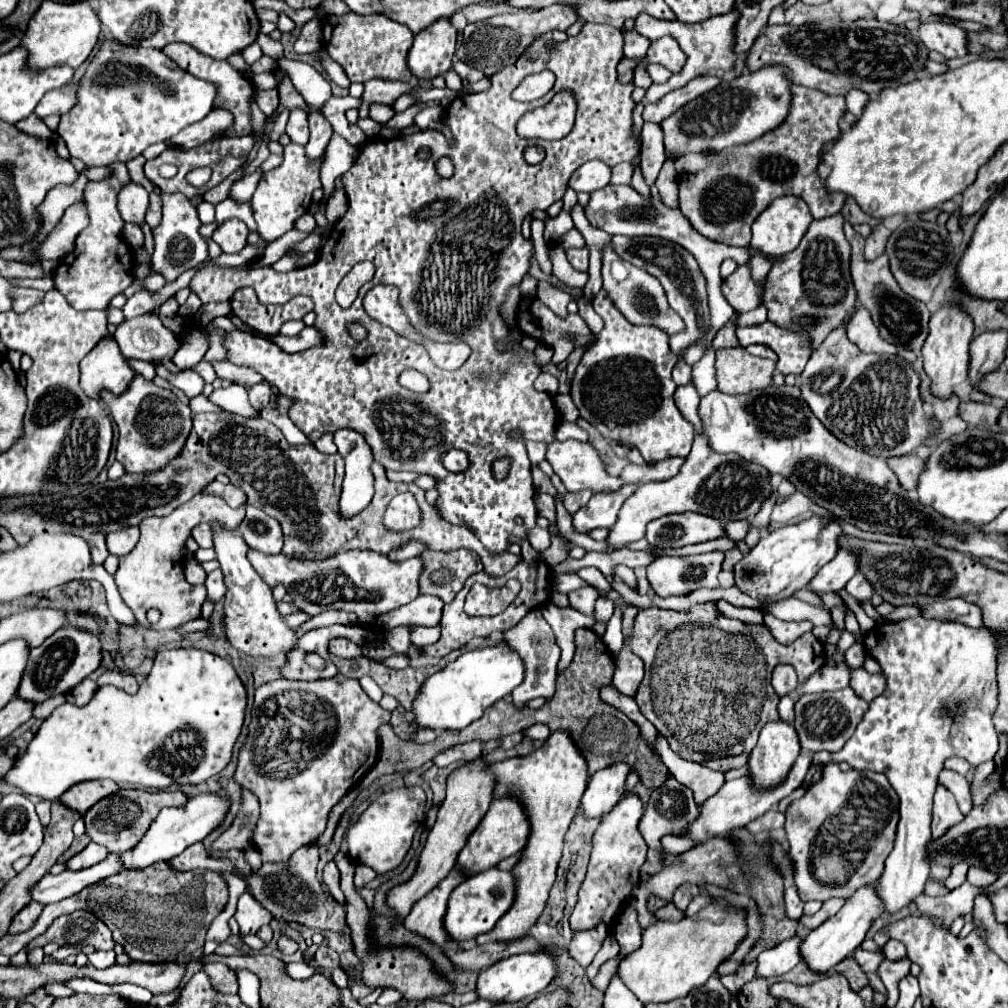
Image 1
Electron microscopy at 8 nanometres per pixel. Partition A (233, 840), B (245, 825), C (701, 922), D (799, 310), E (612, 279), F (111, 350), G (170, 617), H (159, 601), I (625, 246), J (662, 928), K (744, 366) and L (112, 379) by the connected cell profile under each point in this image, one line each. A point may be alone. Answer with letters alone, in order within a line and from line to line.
A B
C J
D
E
F L
G H
I
K

